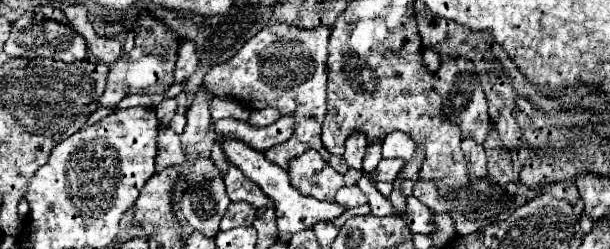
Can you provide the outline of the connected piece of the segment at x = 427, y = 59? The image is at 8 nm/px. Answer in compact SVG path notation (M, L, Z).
M426 48L423 51L423 61L426 64L428 71L435 73L440 67L439 55L431 48Z

